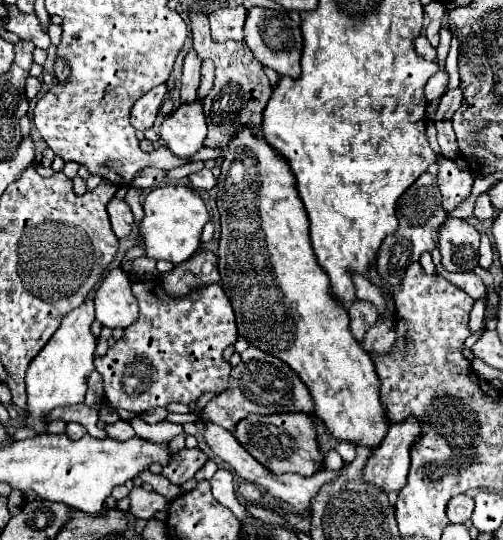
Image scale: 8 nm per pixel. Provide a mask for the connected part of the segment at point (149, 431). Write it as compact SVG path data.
M134 417L130 421L130 425L134 427L134 431L136 431L136 435L140 439L148 439L152 443L168 443L176 435L182 435L184 433L184 427L182 425L176 425L176 423L170 423L170 421L160 421L160 423L150 425L144 419Z

